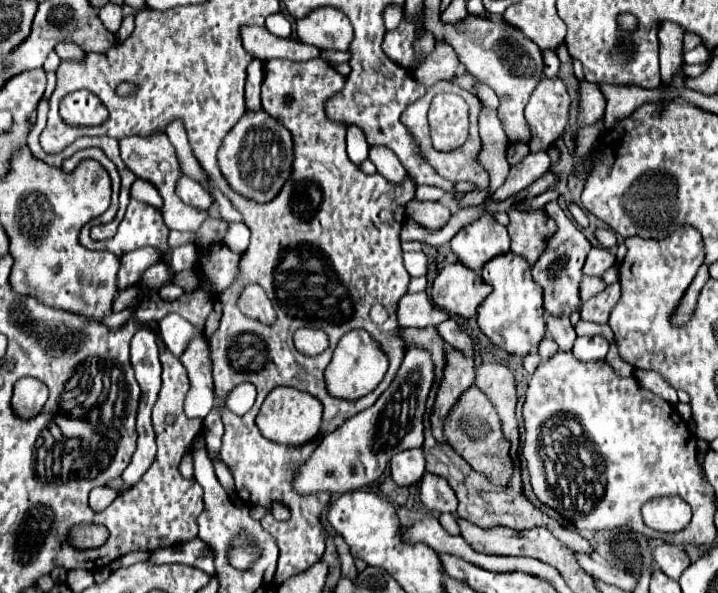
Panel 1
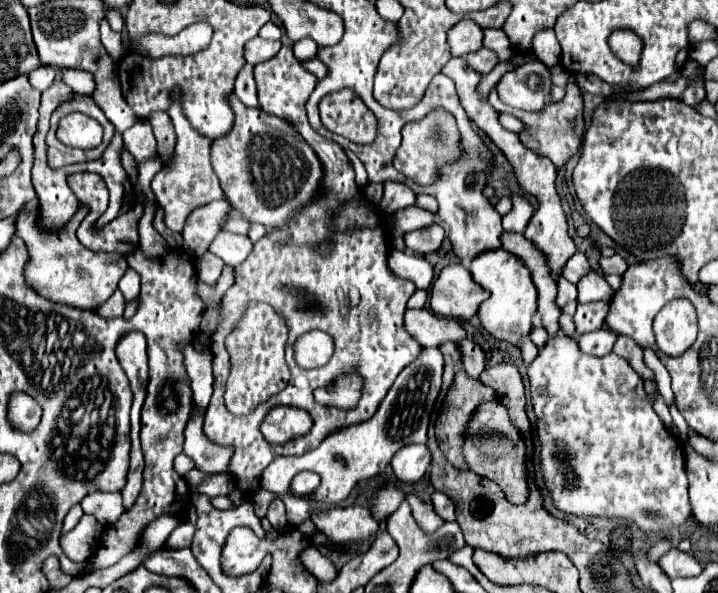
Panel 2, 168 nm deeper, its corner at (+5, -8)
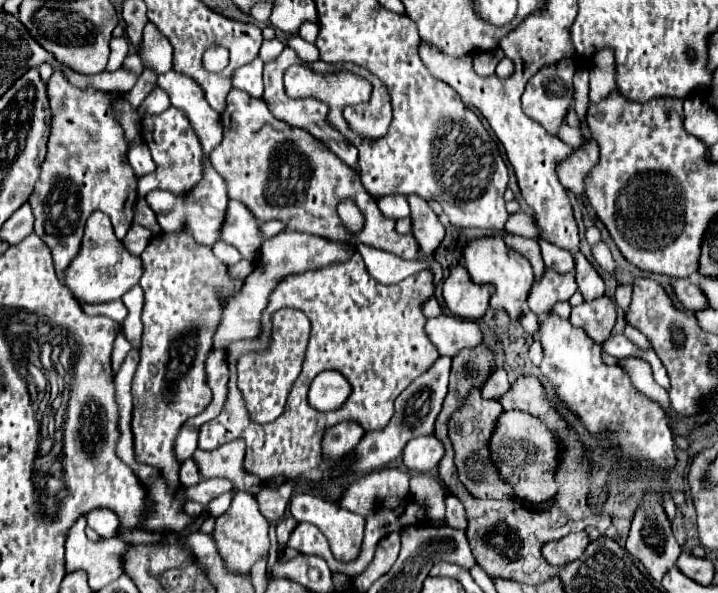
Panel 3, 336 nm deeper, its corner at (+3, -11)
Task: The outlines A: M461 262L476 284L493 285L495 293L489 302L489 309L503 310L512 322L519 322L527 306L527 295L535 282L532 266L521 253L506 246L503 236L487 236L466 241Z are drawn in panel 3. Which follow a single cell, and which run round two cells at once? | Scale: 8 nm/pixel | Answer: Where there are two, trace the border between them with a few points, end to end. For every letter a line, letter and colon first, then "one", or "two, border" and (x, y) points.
A: one

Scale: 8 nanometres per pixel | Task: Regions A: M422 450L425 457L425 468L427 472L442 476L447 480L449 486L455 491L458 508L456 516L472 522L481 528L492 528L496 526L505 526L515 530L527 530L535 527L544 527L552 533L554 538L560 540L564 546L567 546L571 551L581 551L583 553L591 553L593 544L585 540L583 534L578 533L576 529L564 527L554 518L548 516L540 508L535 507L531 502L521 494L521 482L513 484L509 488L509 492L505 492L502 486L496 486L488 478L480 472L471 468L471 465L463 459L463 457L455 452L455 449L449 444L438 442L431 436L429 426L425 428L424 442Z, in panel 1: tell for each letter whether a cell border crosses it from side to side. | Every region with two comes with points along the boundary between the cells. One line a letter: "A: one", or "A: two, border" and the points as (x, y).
A: one

